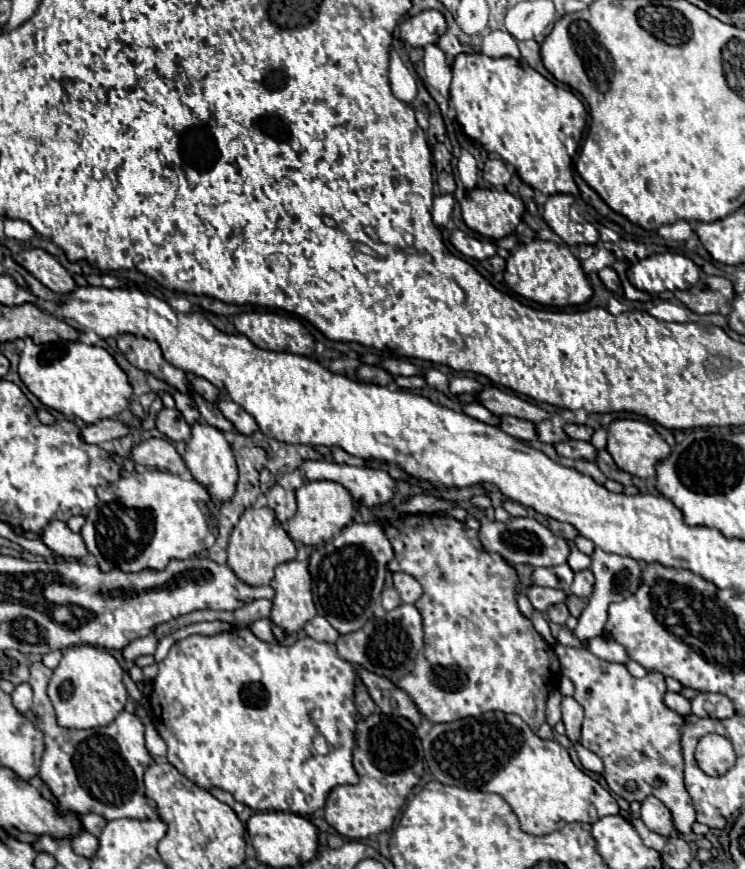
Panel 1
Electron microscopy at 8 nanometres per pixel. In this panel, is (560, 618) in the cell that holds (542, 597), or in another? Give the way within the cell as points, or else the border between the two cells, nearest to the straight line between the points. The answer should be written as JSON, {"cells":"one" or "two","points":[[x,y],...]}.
{"cells":"two","points":[[545,614],[546,611],[549,610],[549,608],[552,608],[557,604],[566,603]]}

